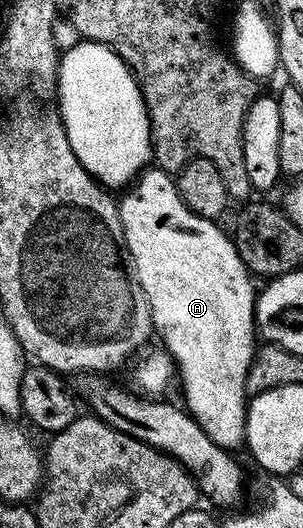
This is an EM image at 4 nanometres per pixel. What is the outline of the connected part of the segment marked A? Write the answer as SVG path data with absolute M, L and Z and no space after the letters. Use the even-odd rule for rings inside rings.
M149 167L144 170L128 186L125 198L120 198L119 208L121 211L121 222L123 223L123 231L125 232L125 242L129 248L129 254L133 260L135 267L135 275L139 275L139 287L143 287L143 291L147 295L147 303L151 307L151 319L153 320L154 334L159 338L160 344L166 353L173 359L176 376L181 381L181 389L185 392L184 408L190 417L195 418L199 423L202 431L212 439L221 449L237 451L245 445L245 411L247 408L247 394L245 392L245 384L247 383L247 371L253 362L253 355L259 345L259 334L257 331L257 323L255 320L255 310L257 307L257 293L253 289L254 278L246 269L245 264L241 261L241 256L237 253L237 247L233 244L233 240L228 232L225 233L220 229L216 220L209 220L200 217L195 211L191 211L187 207L187 203L183 201L177 192L176 180L170 174L164 173L163 170L156 167Z

